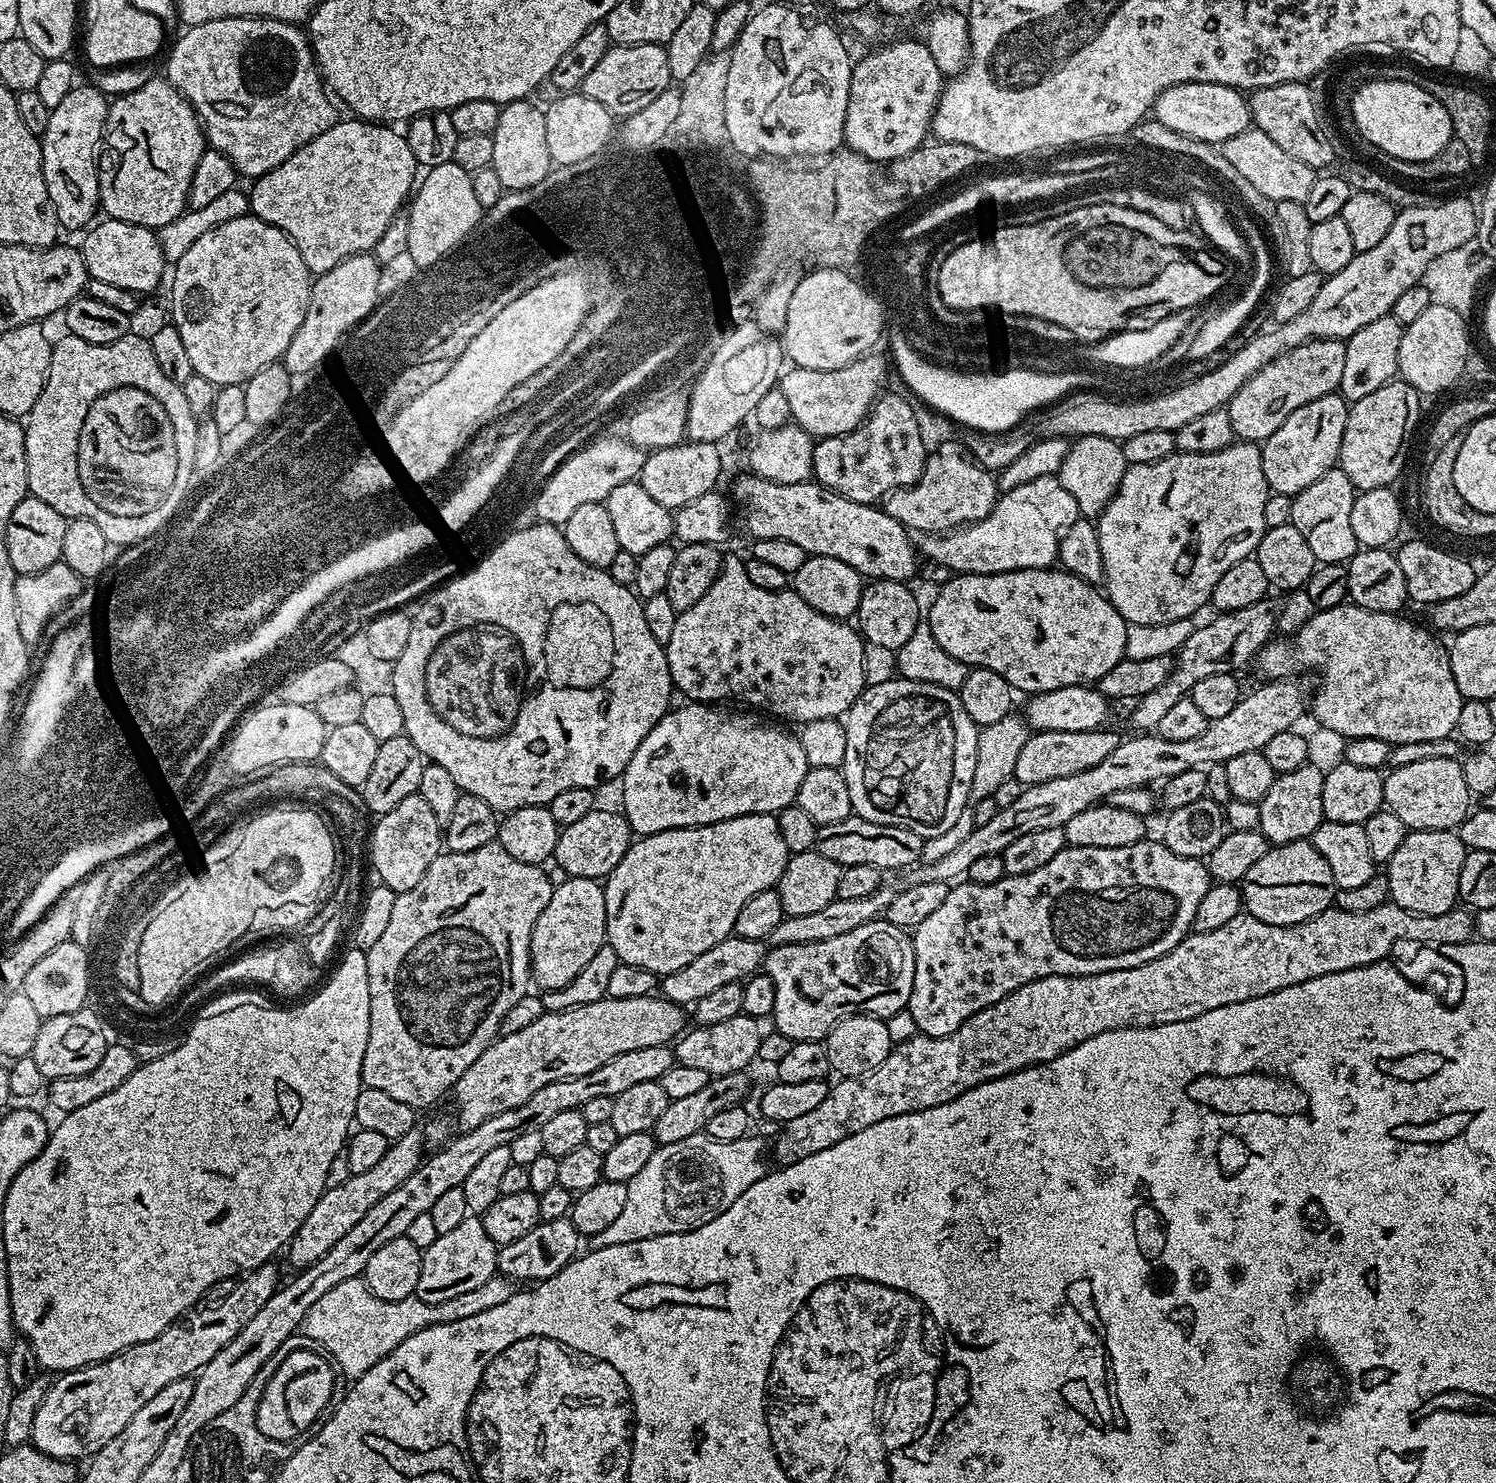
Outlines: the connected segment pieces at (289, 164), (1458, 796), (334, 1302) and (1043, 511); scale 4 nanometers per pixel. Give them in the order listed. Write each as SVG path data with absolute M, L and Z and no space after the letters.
M359 118L347 119L341 119L334 126L330 126L330 130L326 130L326 134L318 134L318 138L306 142L306 146L302 146L293 156L286 158L286 162L274 166L274 170L270 170L264 176L255 177L253 184L256 185L250 188L251 215L257 216L262 222L266 222L270 226L282 230L289 236L294 242L294 246L302 254L302 262L306 262L309 273L312 274L319 274L326 270L334 270L334 266L338 266L338 262L342 262L351 256L371 253L375 244L382 238L382 234L385 233L386 226L390 225L391 220L395 216L401 215L402 209L405 207L406 201L409 199L410 193L413 191L414 185L418 180L418 165L414 154L410 154L407 135L400 133L399 136L392 129L395 127L389 126L384 122L369 122Z
M1422 758L1422 762L1398 766L1384 776L1384 804L1387 811L1398 814L1409 830L1447 832L1459 829L1461 822L1470 815L1472 803L1472 791L1466 786L1462 763L1456 758Z
M497 1274L482 1282L482 1286L477 1286L475 1290L458 1294L458 1298L450 1298L446 1302L423 1304L415 1295L402 1298L398 1302L386 1302L375 1296L363 1279L357 1278L338 1282L334 1290L322 1294L322 1298L318 1298L314 1306L310 1306L302 1332L314 1343L325 1348L320 1347L340 1372L342 1370L348 1378L355 1378L366 1374L370 1366L386 1358L386 1354L406 1342L410 1334L429 1328L431 1324L445 1324L458 1318L471 1318L474 1314L482 1314L482 1310L490 1310L501 1302L506 1302L506 1298L510 1298L517 1291L517 1285L513 1281Z
M1059 475L1043 476L1003 493L984 520L939 534L921 535L918 552L925 561L941 564L953 574L966 576L1051 568L1057 563L1064 529L1078 519L1081 519L1078 502L1074 502L1066 486L1062 486Z

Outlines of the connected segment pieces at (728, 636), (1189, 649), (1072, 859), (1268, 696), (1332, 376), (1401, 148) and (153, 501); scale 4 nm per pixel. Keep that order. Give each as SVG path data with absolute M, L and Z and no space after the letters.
M730 554L725 555L724 564L720 567L720 573L714 582L714 586L710 586L710 590L706 590L706 594L702 594L702 598L698 598L698 602L694 602L694 606L690 610L690 617L692 616L692 637L689 640L673 638L668 641L666 645L668 669L672 675L675 691L679 695L681 692L684 698L687 698L689 701L701 704L715 705L717 702L741 700L744 703L741 705L751 706L756 710L763 710L769 717L779 718L781 721L793 720L793 725L796 726L806 722L814 722L818 718L843 717L866 687L864 671L862 670L862 650L864 649L865 641L862 639L859 631L851 623L845 622L843 619L828 617L826 614L820 613L808 605L796 591L775 592L774 590L762 590L761 587L754 586L754 582L750 582L750 574L746 574L744 566L745 561L743 559L739 560L738 557L730 556Z
M1265 598L1255 603L1254 606L1246 606L1245 609L1232 612L1219 613L1216 619L1208 624L1195 627L1193 632L1176 654L1174 667L1170 677L1162 686L1158 686L1150 694L1135 701L1130 724L1136 732L1155 731L1159 720L1163 715L1191 693L1195 683L1207 675L1226 672L1236 672L1246 662L1251 663L1255 655L1271 641L1277 627L1278 606Z
M1151 838L1139 840L1134 846L1065 846L1061 852L1054 854L1046 866L1038 866L1038 870L1030 870L1030 874L1018 874L1010 876L1005 874L1002 879L993 884L974 884L960 882L949 887L946 894L946 902L922 922L911 933L912 949L916 955L914 962L914 990L910 990L910 1002L907 1009L913 1015L917 1024L917 1033L925 1036L949 1036L966 1022L978 1010L986 1006L994 1006L1006 994L1034 982L1038 978L1047 976L1089 976L1090 974L1102 974L1114 970L1126 970L1134 966L1142 966L1178 946L1184 937L1192 932L1194 914L1198 914L1198 902L1202 902L1202 894L1210 887L1208 866L1203 859L1194 856L1174 854L1162 842L1156 844Z
M1292 678L1268 680L1253 692L1245 691L1238 706L1234 706L1234 710L1230 710L1230 714L1223 718L1208 721L1206 730L1202 730L1198 738L1170 742L1155 734L1136 734L1132 736L1133 740L1121 739L1120 745L1104 761L1098 762L1098 766L1090 766L1090 770L1078 770L1078 774L1066 774L1066 778L1050 778L1050 782L1027 785L1024 793L1011 806L997 810L990 822L975 825L972 832L966 834L966 838L962 838L962 842L958 842L950 854L946 854L946 858L921 863L915 869L915 882L959 881L967 877L970 865L978 858L999 856L1006 846L1010 846L1010 842L1014 842L1014 838L1022 838L1022 834L1030 834L1030 830L1063 828L1070 818L1074 818L1074 814L1107 801L1114 790L1152 786L1155 780L1168 781L1172 776L1191 768L1203 769L1212 763L1225 764L1237 754L1263 750L1270 738L1295 729L1299 725L1296 723L1300 715L1306 712L1304 688L1294 681Z
M1307 340L1302 346L1291 348L1288 352L1283 352L1278 358L1274 358L1266 366L1262 366L1262 370L1258 370L1250 379L1245 382L1234 394L1232 401L1227 404L1228 417L1232 423L1233 433L1241 441L1244 442L1263 442L1270 438L1270 434L1274 434L1274 430L1278 430L1278 426L1282 426L1282 422L1286 422L1286 418L1290 418L1290 414L1294 414L1294 410L1298 410L1298 406L1306 406L1306 402L1314 402L1314 398L1322 398L1326 394L1336 392L1342 382L1342 369L1346 366L1346 343L1342 340Z
M1372 80L1361 84L1352 95L1351 114L1368 146L1406 162L1426 162L1454 138L1445 106L1414 82Z
M64 334L60 341L57 339L52 345L50 370L44 389L42 394L38 394L38 402L34 402L34 406L28 411L24 424L29 493L46 502L46 506L54 506L54 510L58 510L58 514L62 514L68 520L98 522L98 527L102 529L102 534L106 534L109 545L138 544L141 540L163 529L184 508L182 506L184 499L188 496L188 483L192 480L192 474L194 475L197 471L195 466L196 421L197 416L190 410L190 402L186 402L183 387L166 378L166 374L162 374L162 366L158 366L157 360L154 359L151 339L144 337L143 340L140 336L129 334L118 338L118 342L113 344L95 344L71 334Z

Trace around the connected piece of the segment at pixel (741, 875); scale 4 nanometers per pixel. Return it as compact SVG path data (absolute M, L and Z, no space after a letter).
M763 812L710 825L641 835L633 839L622 862L614 866L602 884L606 898L606 943L616 951L621 964L650 970L657 978L682 970L682 966L694 962L698 954L706 954L710 946L718 946L718 942L733 935L742 906L746 906L754 894L775 889L789 855L775 815Z

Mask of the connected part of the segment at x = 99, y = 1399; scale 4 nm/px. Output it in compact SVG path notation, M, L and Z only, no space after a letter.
M269 1262L258 1266L253 1272L246 1272L231 1285L225 1296L220 1296L217 1300L209 1299L207 1302L201 1302L191 1309L187 1314L175 1320L158 1338L150 1338L150 1342L135 1344L129 1348L124 1348L108 1360L101 1360L98 1364L88 1364L84 1368L76 1368L72 1372L66 1372L55 1377L56 1380L47 1385L47 1392L42 1398L41 1405L38 1406L38 1412L34 1416L33 1432L31 1445L37 1448L42 1454L53 1456L56 1460L67 1460L69 1462L80 1462L85 1458L91 1458L95 1452L102 1450L110 1438L115 1438L117 1434L122 1434L122 1429L130 1418L134 1418L134 1413L138 1411L145 1402L150 1402L162 1386L167 1386L169 1382L178 1382L187 1380L193 1374L200 1371L270 1302L276 1289L281 1287L280 1272L275 1268L275 1263Z

